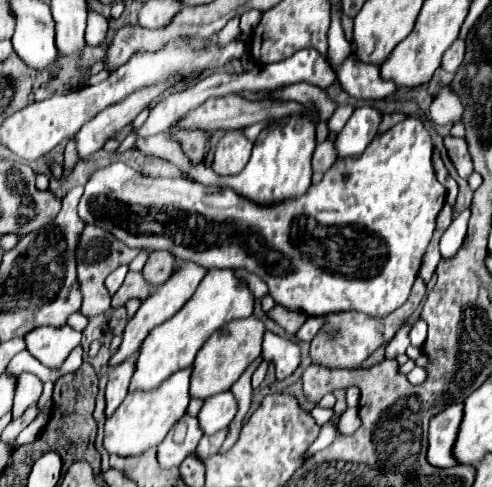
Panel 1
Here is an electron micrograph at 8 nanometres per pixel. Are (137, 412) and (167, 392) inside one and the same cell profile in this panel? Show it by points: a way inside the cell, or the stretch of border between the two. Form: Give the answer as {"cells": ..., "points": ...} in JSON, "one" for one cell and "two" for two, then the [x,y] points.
{"cells":"one","points":[[150,397]]}

